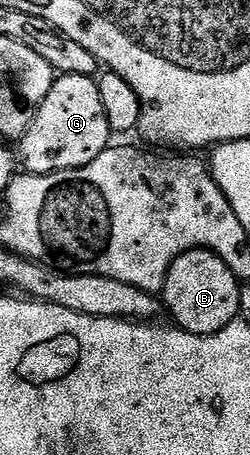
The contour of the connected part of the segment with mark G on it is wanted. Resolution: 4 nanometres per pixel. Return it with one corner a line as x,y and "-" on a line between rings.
64,73
56,76
53,87
49,87
49,95
45,95
45,103
37,111
29,131
18,142
17,153
21,165
29,173
56,173
85,167
85,163
93,163
97,155
101,155
112,144
113,134
109,127
109,119
105,119
105,106
101,103
99,82
95,77

